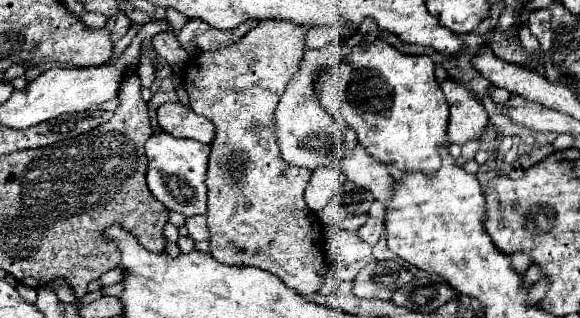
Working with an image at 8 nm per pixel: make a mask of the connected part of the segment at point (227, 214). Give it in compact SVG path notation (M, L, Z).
M285 20L257 22L257 26L233 46L225 50L213 50L213 54L193 56L183 74L185 90L189 94L191 108L213 122L215 138L209 154L207 168L207 226L211 232L209 246L211 256L221 264L255 266L279 276L289 288L301 296L313 296L325 282L325 248L323 226L317 216L305 206L303 192L309 182L311 170L301 166L289 166L279 154L275 142L275 106L285 92L287 82L297 72L305 54L307 26L293 26Z

